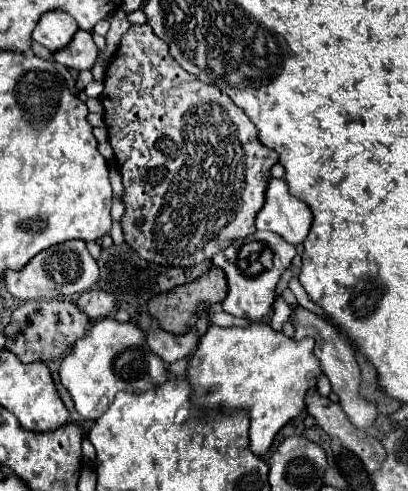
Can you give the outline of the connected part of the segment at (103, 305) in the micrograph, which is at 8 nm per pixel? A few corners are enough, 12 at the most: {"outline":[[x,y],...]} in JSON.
{"outline":[[88,291],[76,303],[100,319],[114,311],[114,295]]}

